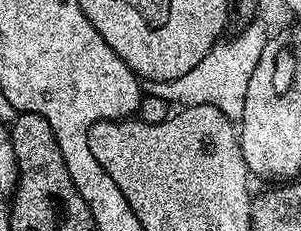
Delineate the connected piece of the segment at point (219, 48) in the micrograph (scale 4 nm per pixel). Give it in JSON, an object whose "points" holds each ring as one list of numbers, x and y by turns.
{"points":[[252,20,243,28,241,34,236,34,233,38,225,37,216,42,190,68,190,72,185,72,178,76,178,80,166,80,165,82,151,83,151,93,162,96,169,104,175,104,177,107,186,106,216,106,222,113,229,116,239,116,244,110,244,97,246,88,250,84,250,75,254,73,254,64,258,64,258,56,262,56,262,48,268,43,269,31,264,31,264,26,259,20]]}

